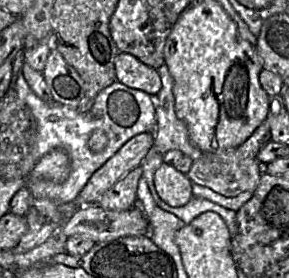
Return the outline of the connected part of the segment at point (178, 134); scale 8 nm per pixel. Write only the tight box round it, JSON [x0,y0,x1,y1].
[153,64,203,160]

